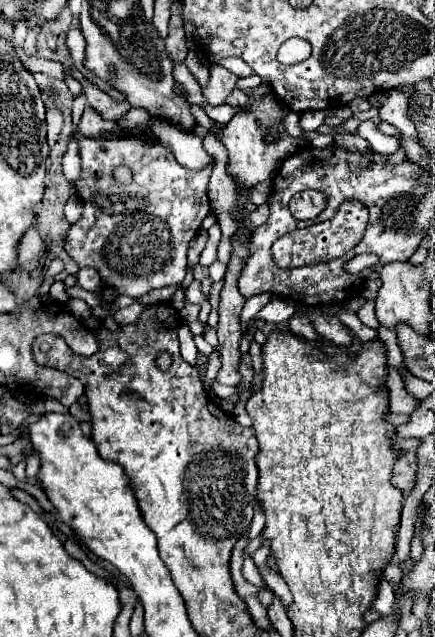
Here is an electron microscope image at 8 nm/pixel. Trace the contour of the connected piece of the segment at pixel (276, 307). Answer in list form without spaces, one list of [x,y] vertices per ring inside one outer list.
[[[275,297],[263,309],[256,315],[256,318],[248,324],[248,326],[252,326],[256,320],[260,320],[260,318],[265,317],[272,318],[272,320],[275,320],[275,323],[284,322],[287,321],[295,312],[294,304],[292,304],[292,302],[288,302],[288,300],[284,300],[282,297]]]

